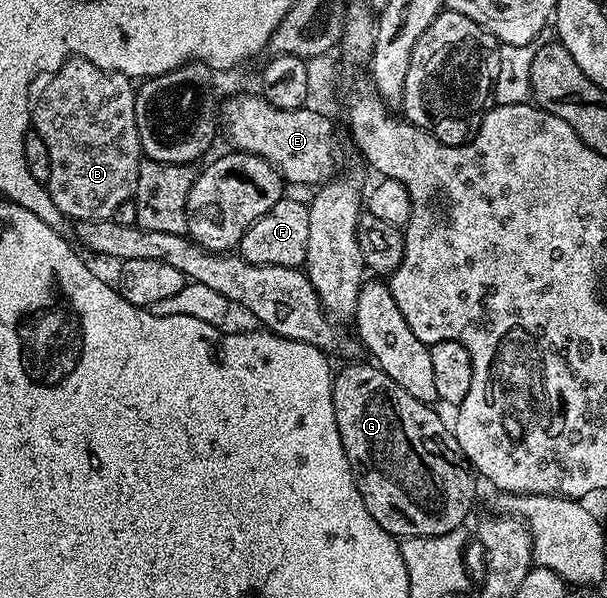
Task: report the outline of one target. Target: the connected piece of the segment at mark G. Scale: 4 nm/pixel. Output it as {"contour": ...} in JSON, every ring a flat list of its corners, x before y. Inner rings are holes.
{"contour":[[357,362,346,363,349,365,333,376,333,405,343,454,347,454,363,506,367,506,371,518,375,518,383,530,398,538,447,534,462,527,473,508,478,481,450,425,441,421,436,407,419,402,419,398,411,398,411,394,407,394,407,390,403,390,403,386,399,386,376,363,353,363]]}

